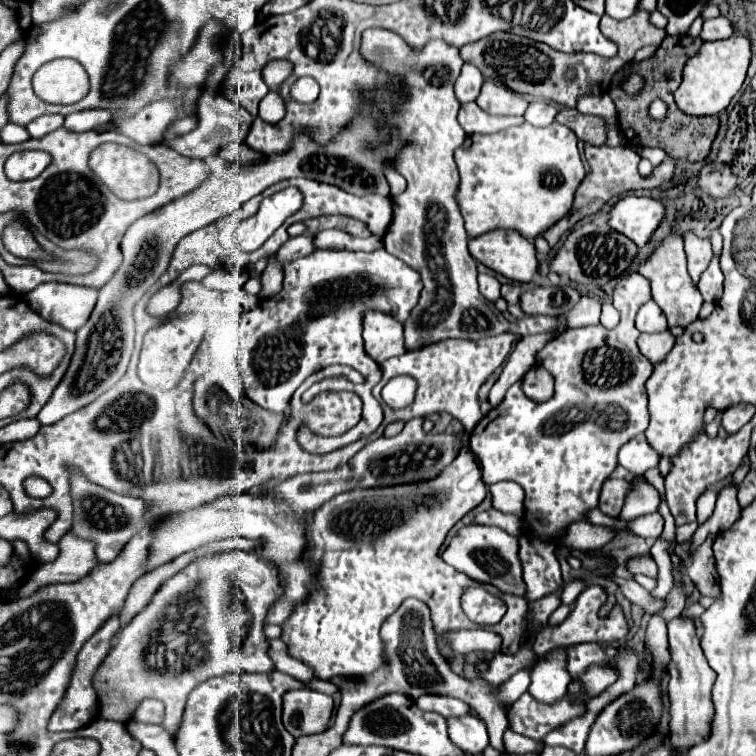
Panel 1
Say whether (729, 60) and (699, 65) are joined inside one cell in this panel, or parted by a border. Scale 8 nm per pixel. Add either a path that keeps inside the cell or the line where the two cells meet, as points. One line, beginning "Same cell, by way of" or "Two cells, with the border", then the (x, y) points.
Same cell, by way of (714, 61)

